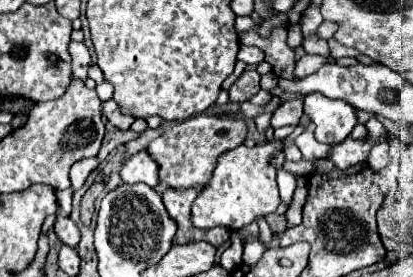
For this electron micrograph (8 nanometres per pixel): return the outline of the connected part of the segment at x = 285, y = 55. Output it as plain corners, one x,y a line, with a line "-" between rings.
257,23
255,27
251,27
249,31
239,33
239,43
241,43
241,45
255,45
255,47
259,47
259,49
267,55
267,63
273,67
273,72
277,77
293,79
296,64
295,51
293,51
291,47
287,47
287,27
283,27
283,25
273,27
273,31
271,31
271,35
269,35
269,37
261,37
261,35
257,33
257,27
259,27
259,23

